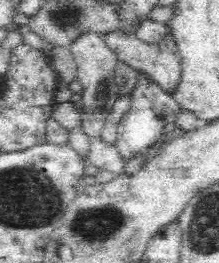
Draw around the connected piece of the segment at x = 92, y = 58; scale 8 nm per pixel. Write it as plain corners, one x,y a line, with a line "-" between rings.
88,30
81,33
71,44
70,49
77,62
77,79
83,85
83,127
90,137
99,137
106,116
113,110
117,98
117,85
113,80
117,56
102,39
102,35

